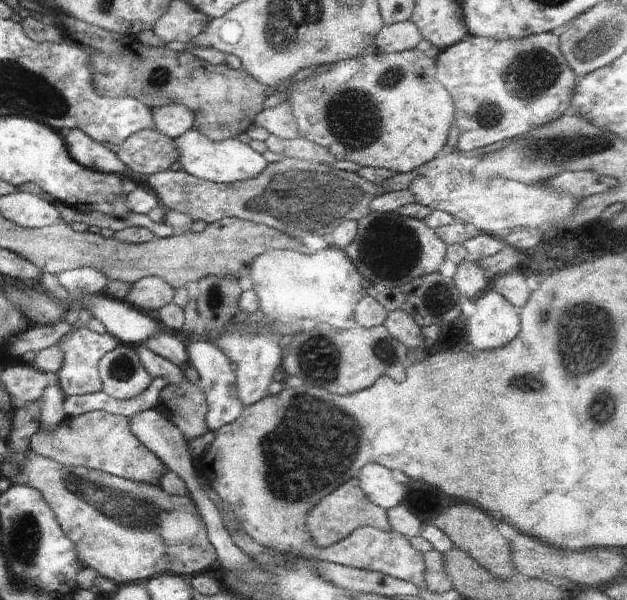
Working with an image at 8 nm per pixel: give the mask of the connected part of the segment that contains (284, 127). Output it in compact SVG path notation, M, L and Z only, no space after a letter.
M287 100L273 108L263 109L257 113L254 124L267 129L279 138L294 140L302 137L296 117L293 115L292 103Z

